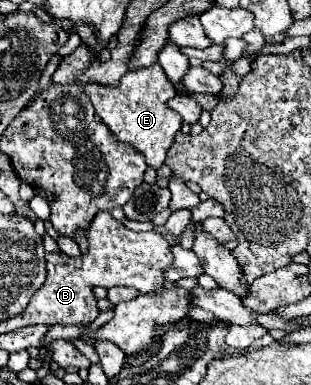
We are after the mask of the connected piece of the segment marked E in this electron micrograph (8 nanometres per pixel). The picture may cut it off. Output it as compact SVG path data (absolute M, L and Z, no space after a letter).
M152 64L136 72L128 72L114 88L88 84L84 92L88 94L96 114L110 128L110 132L116 136L118 142L136 148L136 152L140 152L146 158L146 164L152 166L154 170L158 170L164 164L174 134L182 126L182 118L178 116L178 112L166 108L166 100L170 96L176 96L176 92L172 82L162 72L162 68L158 68L158 64Z

